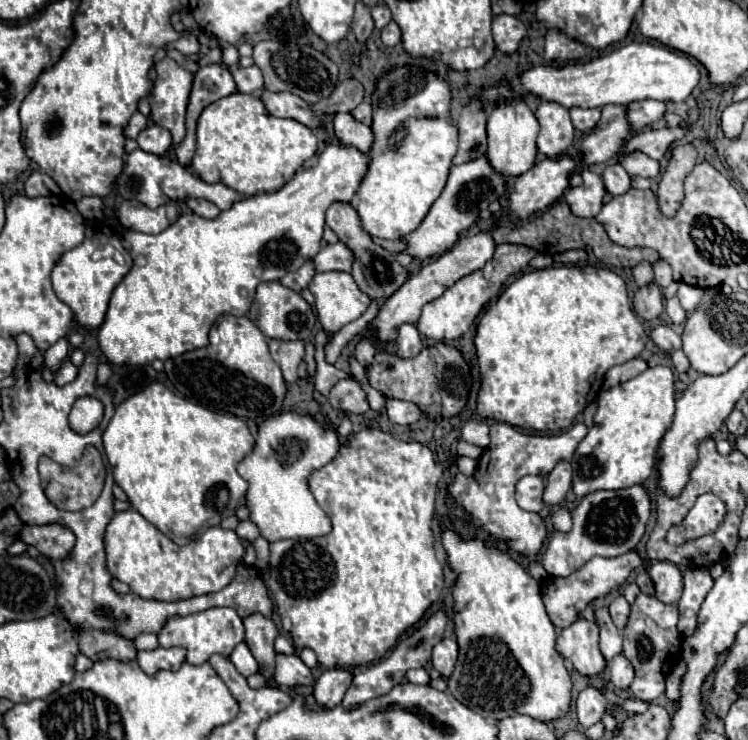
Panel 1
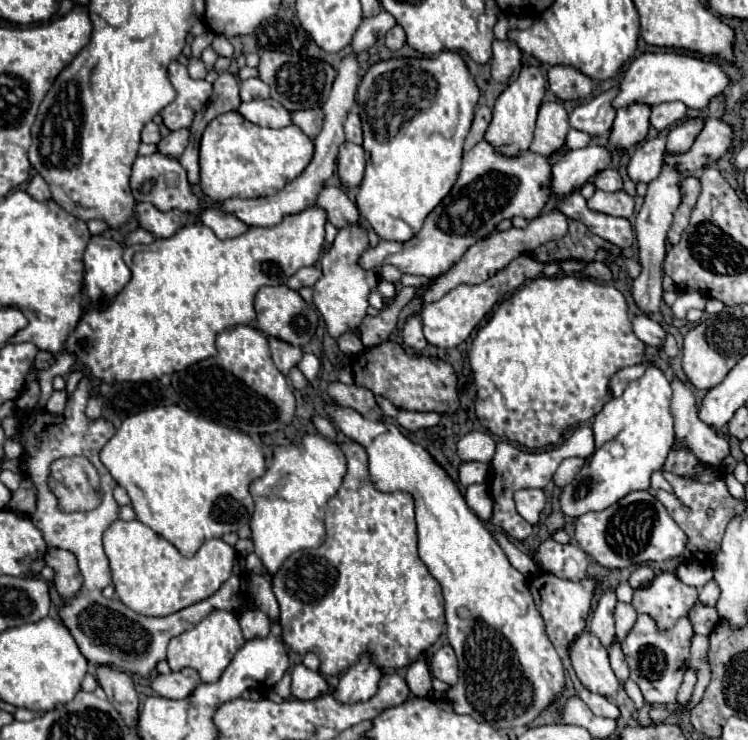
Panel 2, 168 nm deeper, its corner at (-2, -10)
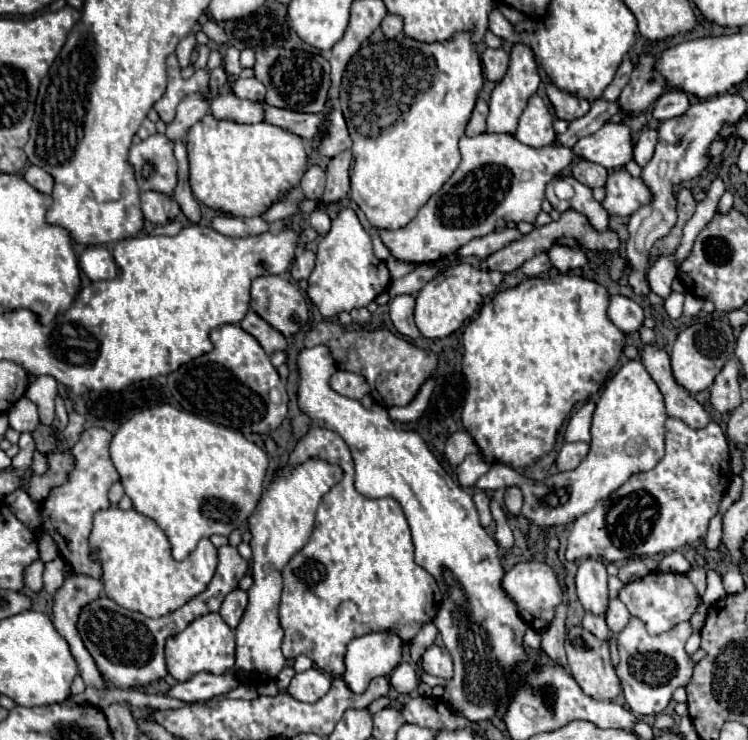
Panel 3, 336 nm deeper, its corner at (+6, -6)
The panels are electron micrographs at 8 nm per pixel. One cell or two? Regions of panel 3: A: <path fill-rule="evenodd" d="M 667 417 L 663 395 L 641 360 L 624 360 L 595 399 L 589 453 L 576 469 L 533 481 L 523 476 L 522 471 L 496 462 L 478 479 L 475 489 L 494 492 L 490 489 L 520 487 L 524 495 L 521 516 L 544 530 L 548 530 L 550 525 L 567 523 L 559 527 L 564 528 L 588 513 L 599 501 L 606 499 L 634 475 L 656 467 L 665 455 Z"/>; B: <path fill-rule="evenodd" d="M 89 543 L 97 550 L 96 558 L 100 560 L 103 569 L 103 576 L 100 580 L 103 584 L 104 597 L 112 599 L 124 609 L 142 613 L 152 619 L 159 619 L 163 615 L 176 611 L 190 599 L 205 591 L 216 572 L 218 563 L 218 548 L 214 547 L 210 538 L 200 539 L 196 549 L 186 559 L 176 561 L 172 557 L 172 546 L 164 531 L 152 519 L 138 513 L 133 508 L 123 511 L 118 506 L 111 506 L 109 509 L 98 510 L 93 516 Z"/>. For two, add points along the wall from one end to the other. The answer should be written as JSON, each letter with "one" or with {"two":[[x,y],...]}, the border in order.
{"A":"one","B":"one"}

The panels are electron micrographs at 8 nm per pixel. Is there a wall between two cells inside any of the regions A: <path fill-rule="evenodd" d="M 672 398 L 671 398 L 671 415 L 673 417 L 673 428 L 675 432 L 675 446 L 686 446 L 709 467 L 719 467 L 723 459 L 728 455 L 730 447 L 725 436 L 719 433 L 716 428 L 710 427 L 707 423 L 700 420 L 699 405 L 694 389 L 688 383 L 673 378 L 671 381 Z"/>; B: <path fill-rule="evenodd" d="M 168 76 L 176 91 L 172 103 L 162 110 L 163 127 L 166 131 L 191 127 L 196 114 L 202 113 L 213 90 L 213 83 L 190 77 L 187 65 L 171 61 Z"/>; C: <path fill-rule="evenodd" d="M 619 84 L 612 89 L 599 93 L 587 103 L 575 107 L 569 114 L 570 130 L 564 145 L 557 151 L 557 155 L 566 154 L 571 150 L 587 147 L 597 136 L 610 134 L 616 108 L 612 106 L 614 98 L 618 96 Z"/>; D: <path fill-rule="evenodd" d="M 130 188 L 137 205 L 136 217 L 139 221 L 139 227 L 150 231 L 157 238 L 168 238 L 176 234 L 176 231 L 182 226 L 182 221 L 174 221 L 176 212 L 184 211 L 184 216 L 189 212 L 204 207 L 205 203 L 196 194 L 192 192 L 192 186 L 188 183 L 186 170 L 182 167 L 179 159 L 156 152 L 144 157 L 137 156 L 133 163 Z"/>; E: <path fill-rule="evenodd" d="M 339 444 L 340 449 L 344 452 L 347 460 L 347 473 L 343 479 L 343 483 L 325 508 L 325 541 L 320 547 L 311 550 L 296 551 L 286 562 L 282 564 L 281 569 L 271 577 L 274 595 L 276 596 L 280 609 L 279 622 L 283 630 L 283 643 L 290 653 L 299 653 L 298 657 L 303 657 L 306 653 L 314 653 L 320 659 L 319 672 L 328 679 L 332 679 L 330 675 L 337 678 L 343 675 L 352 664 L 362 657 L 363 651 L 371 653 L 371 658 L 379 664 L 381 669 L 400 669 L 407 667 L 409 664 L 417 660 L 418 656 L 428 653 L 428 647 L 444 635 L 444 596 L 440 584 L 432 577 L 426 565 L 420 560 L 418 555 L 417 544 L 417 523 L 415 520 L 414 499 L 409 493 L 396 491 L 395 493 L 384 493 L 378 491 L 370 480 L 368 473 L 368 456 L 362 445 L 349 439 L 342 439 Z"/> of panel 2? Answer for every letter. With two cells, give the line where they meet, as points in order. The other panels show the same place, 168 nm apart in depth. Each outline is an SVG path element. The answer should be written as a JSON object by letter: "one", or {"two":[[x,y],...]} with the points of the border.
{"A":"one","B":"one","C":{"two":[[570,128],[584,130],[595,137]]},"D":{"two":[[137,202],[148,201],[161,210],[172,209],[176,211]]},"E":"one"}

